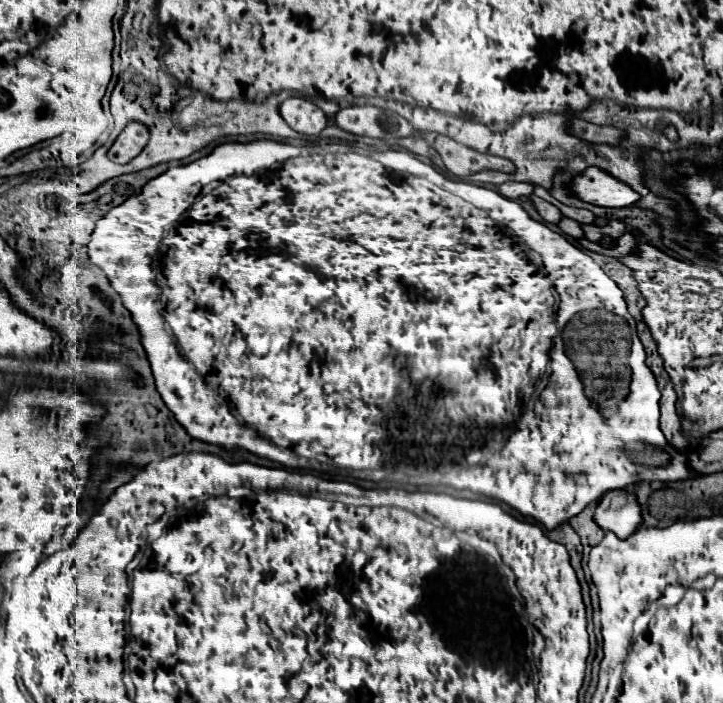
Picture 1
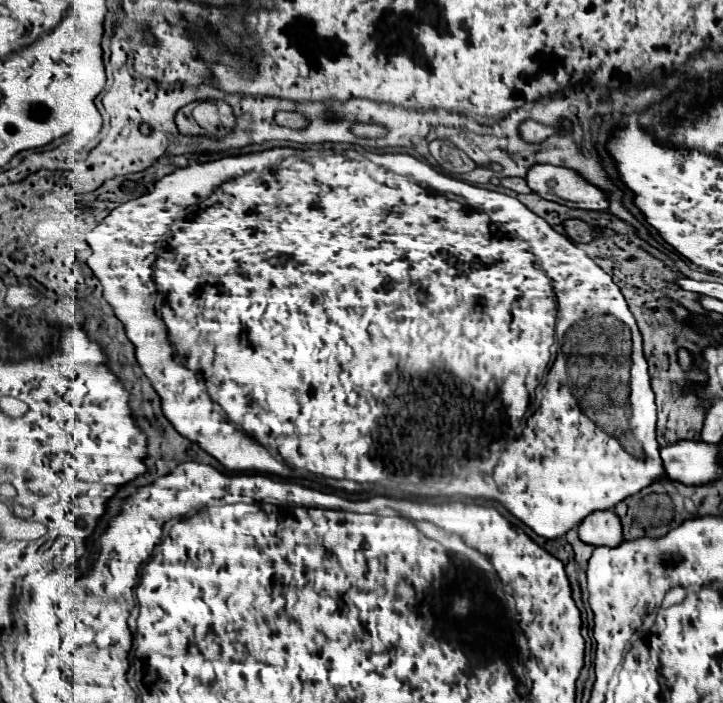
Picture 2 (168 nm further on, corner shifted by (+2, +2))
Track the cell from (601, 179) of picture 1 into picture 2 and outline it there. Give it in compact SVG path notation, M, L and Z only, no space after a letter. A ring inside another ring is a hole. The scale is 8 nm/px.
M533 165L525 175L527 185L539 197L577 209L605 211L609 207L607 195L587 181L581 181L575 171L553 165Z

